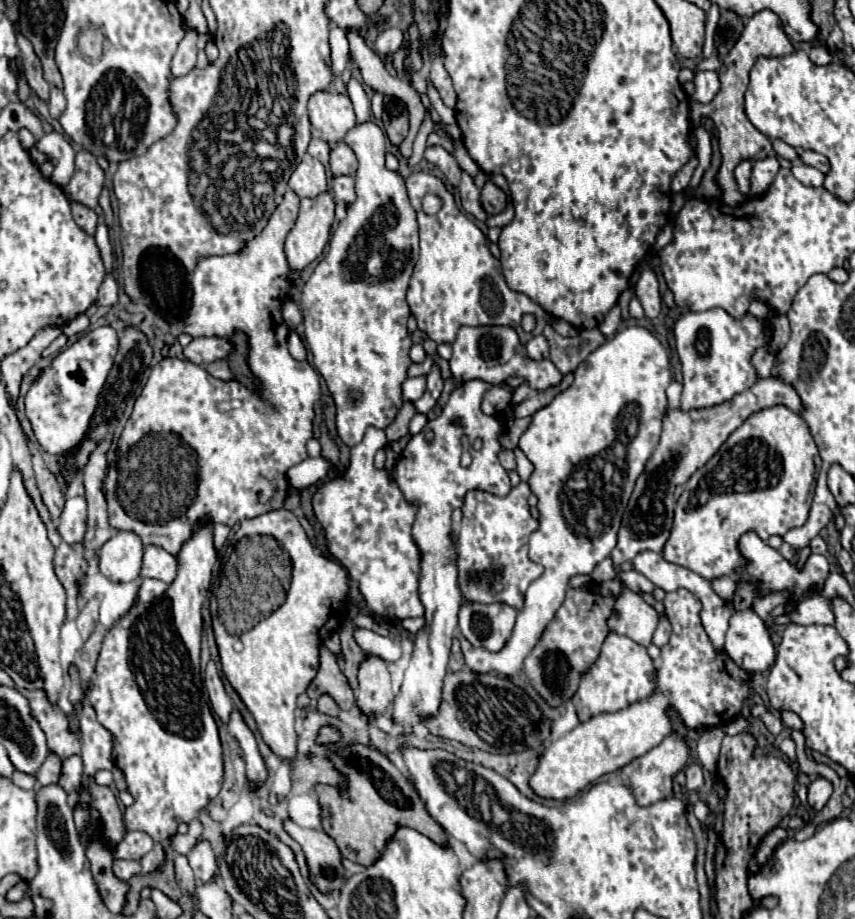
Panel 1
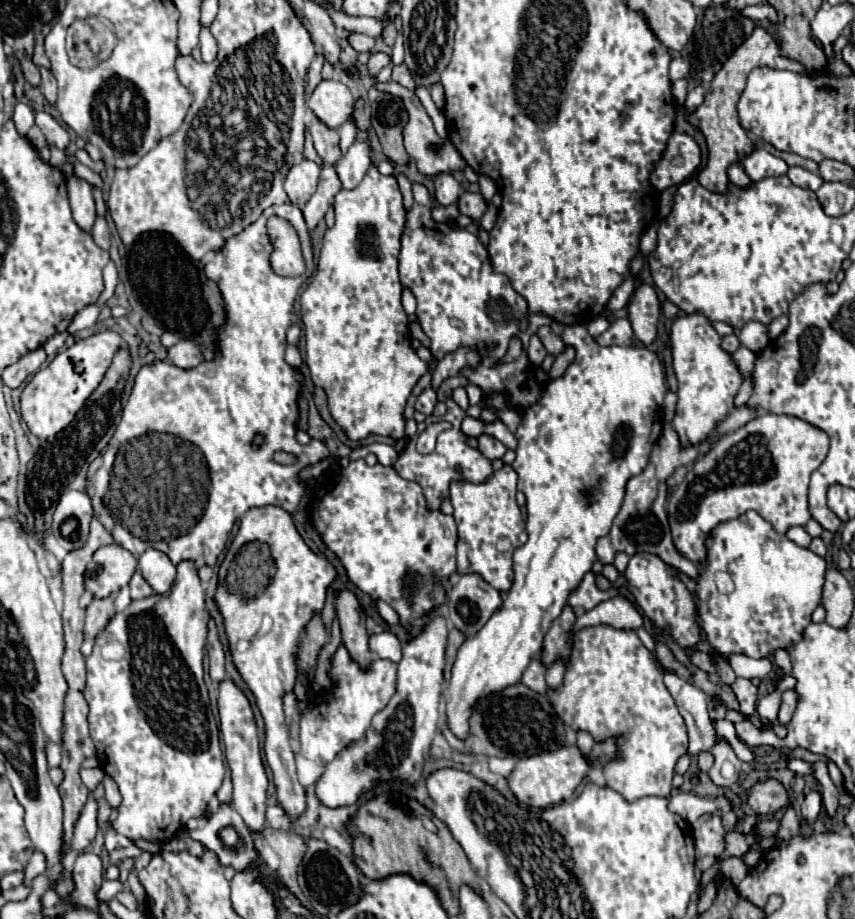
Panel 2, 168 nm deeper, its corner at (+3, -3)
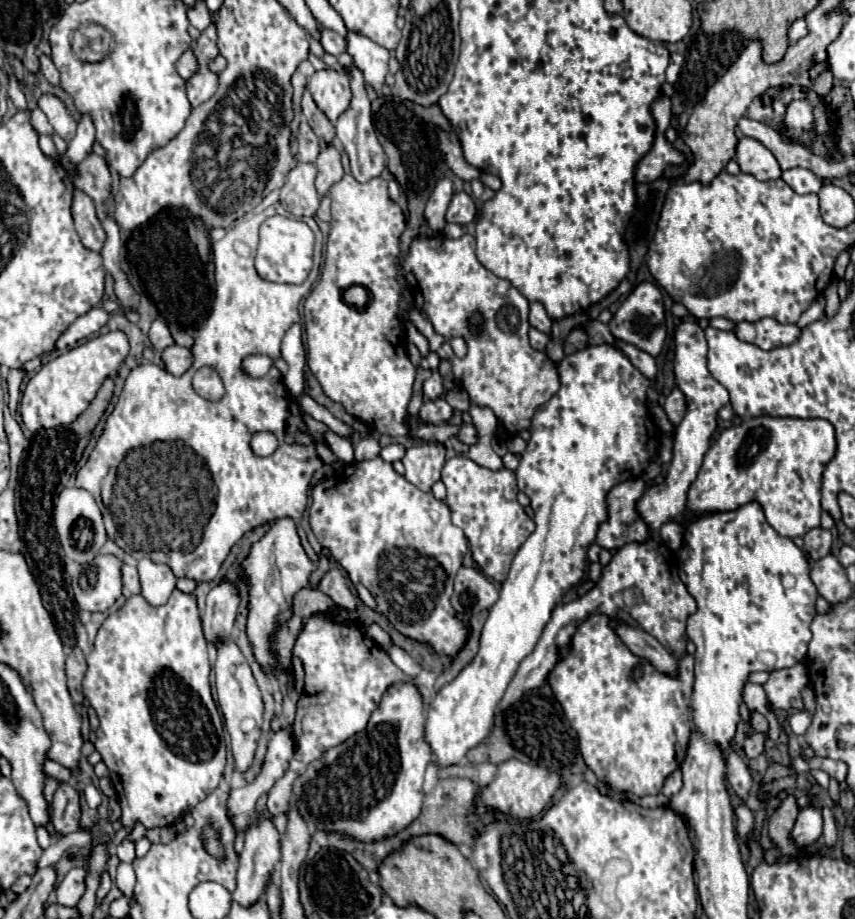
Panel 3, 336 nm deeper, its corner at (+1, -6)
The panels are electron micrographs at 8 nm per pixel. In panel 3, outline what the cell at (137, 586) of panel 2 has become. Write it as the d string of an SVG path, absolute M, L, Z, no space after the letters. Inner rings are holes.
M125 563L123 565L123 587L127 593L135 595L135 593L141 593L141 583L139 583L139 573L137 573L137 567L135 565L129 565Z

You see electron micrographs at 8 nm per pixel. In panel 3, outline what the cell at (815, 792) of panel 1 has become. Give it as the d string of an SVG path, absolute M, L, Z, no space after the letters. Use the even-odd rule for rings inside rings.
M805 807L799 811L797 823L791 831L791 841L799 847L805 847L813 841L817 841L823 833L823 817L819 807Z

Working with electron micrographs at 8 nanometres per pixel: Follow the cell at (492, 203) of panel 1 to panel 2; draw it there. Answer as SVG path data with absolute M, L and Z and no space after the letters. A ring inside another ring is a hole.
M463 192L463 194L459 196L457 206L459 206L459 212L461 212L461 214L473 218L475 222L477 222L477 220L483 216L483 212L487 210L487 204L485 204L483 196L481 196L481 194L473 194L473 192Z

